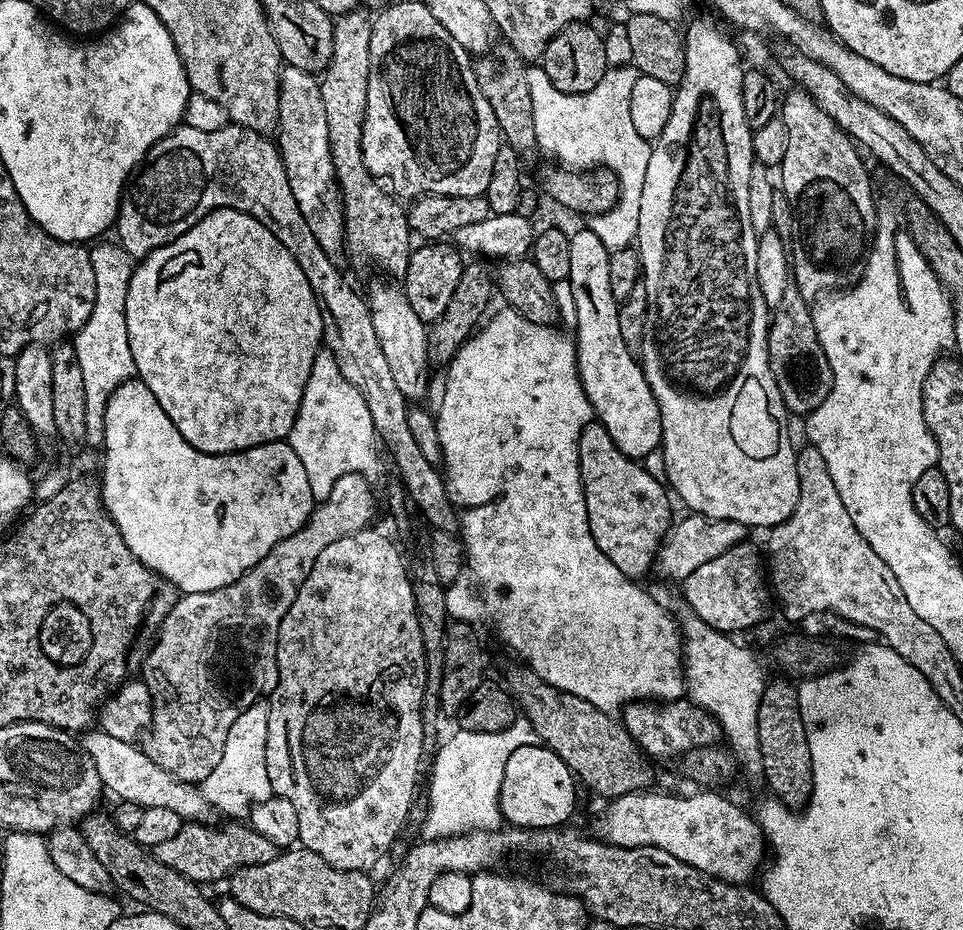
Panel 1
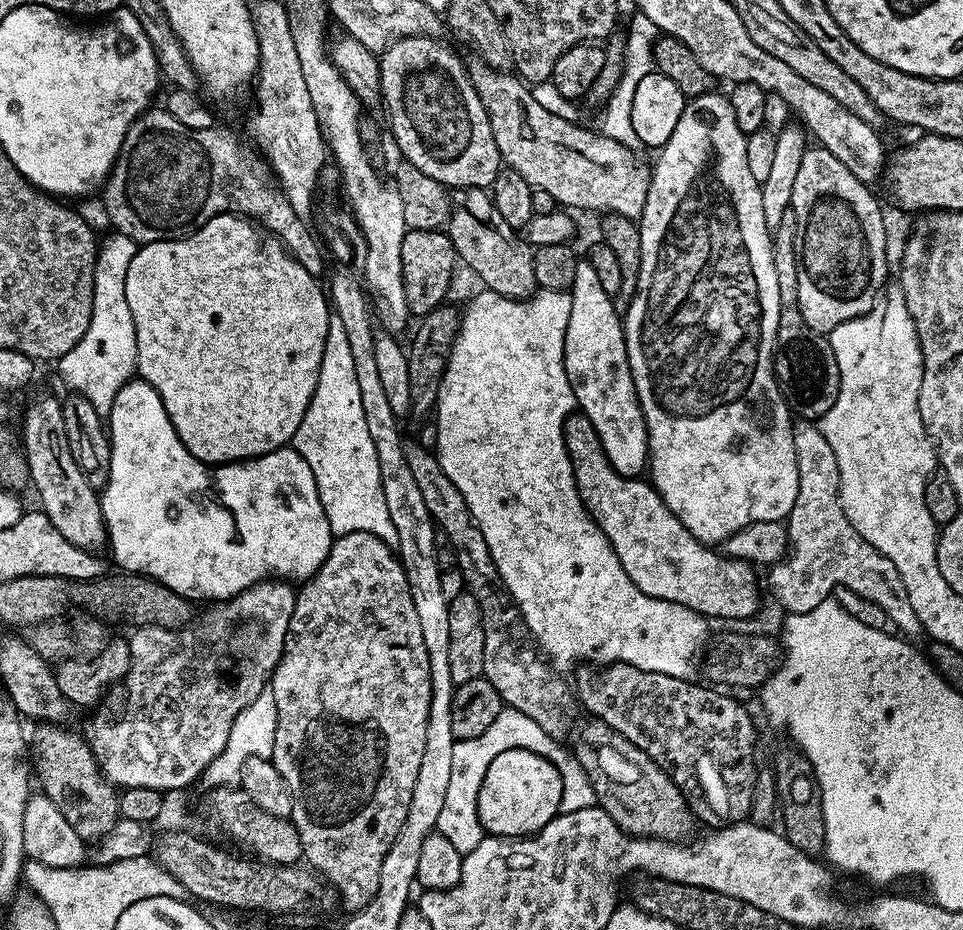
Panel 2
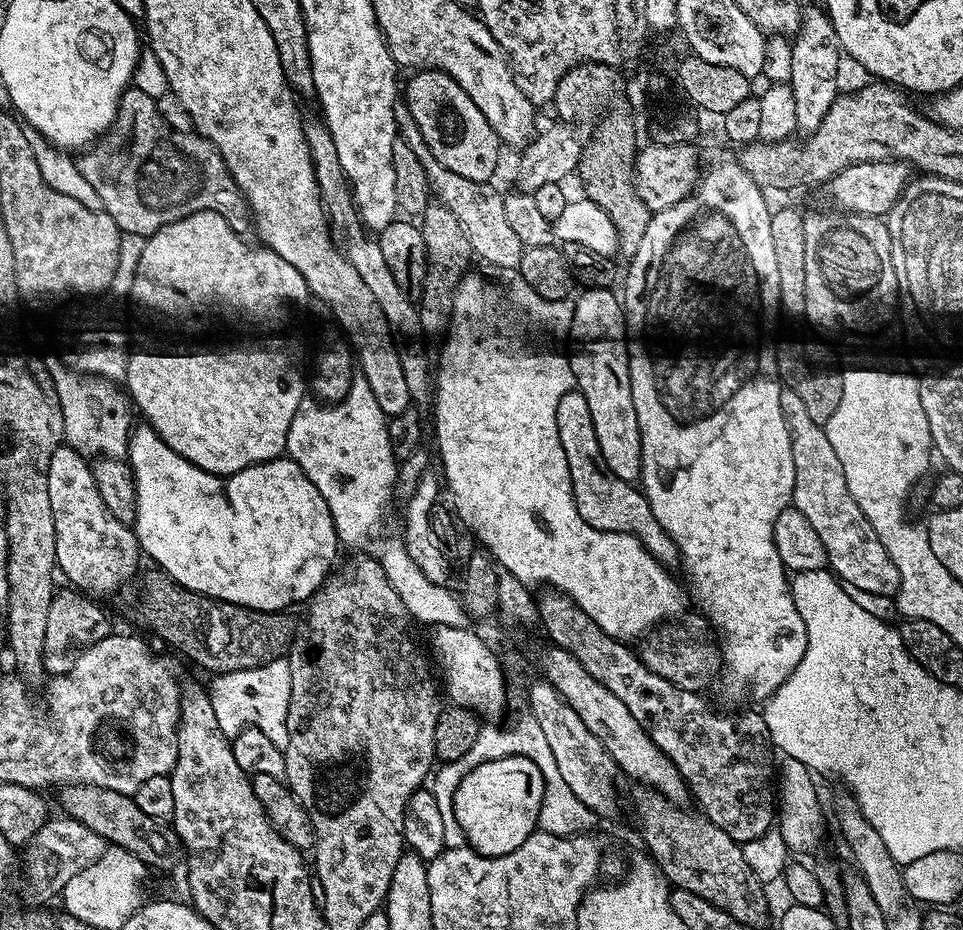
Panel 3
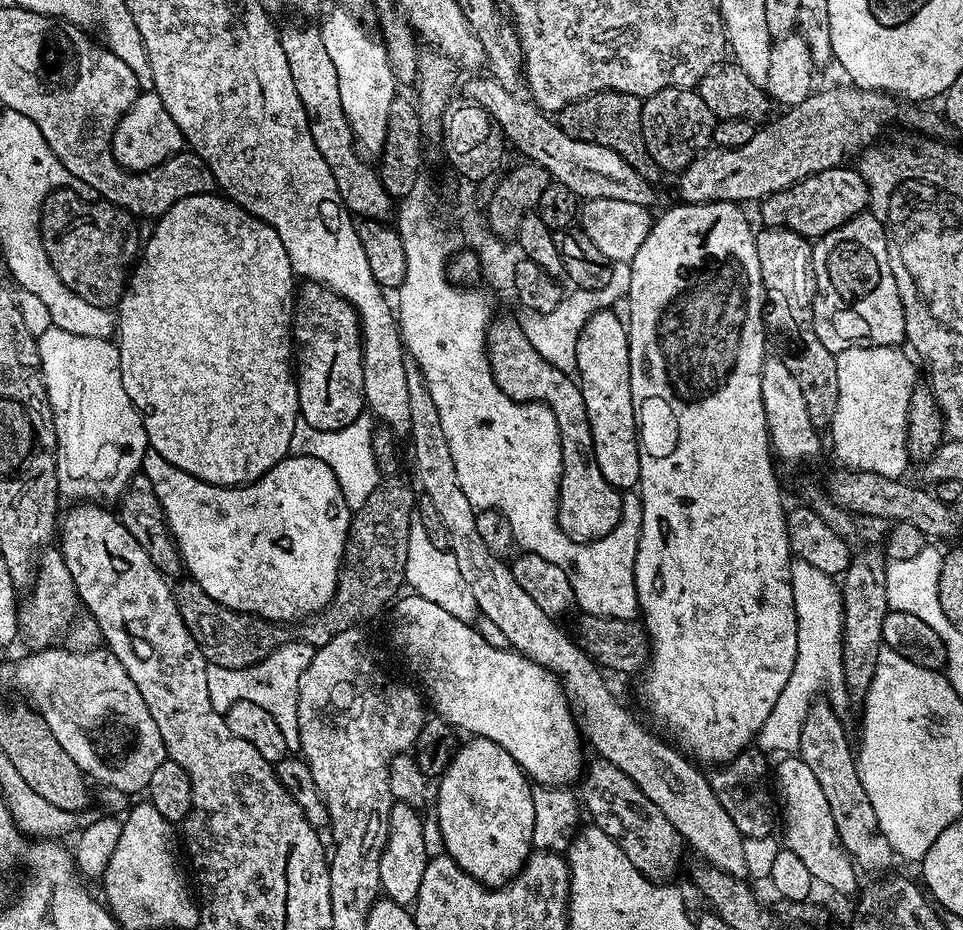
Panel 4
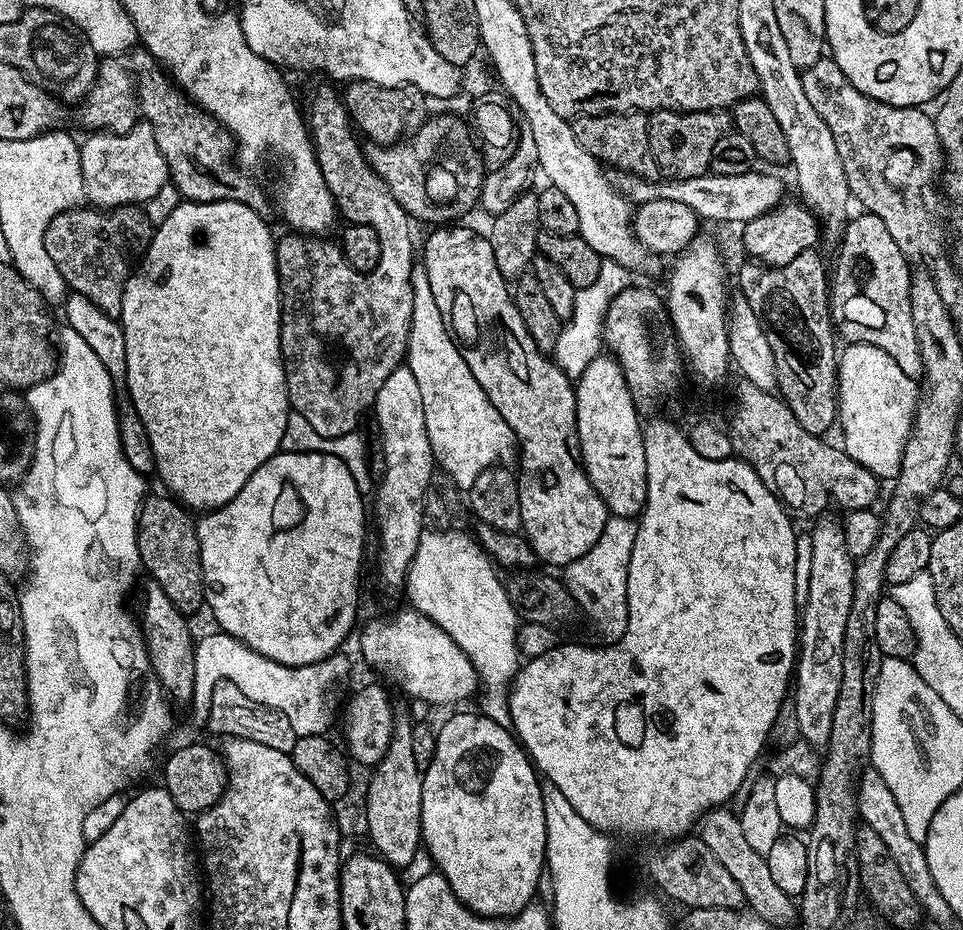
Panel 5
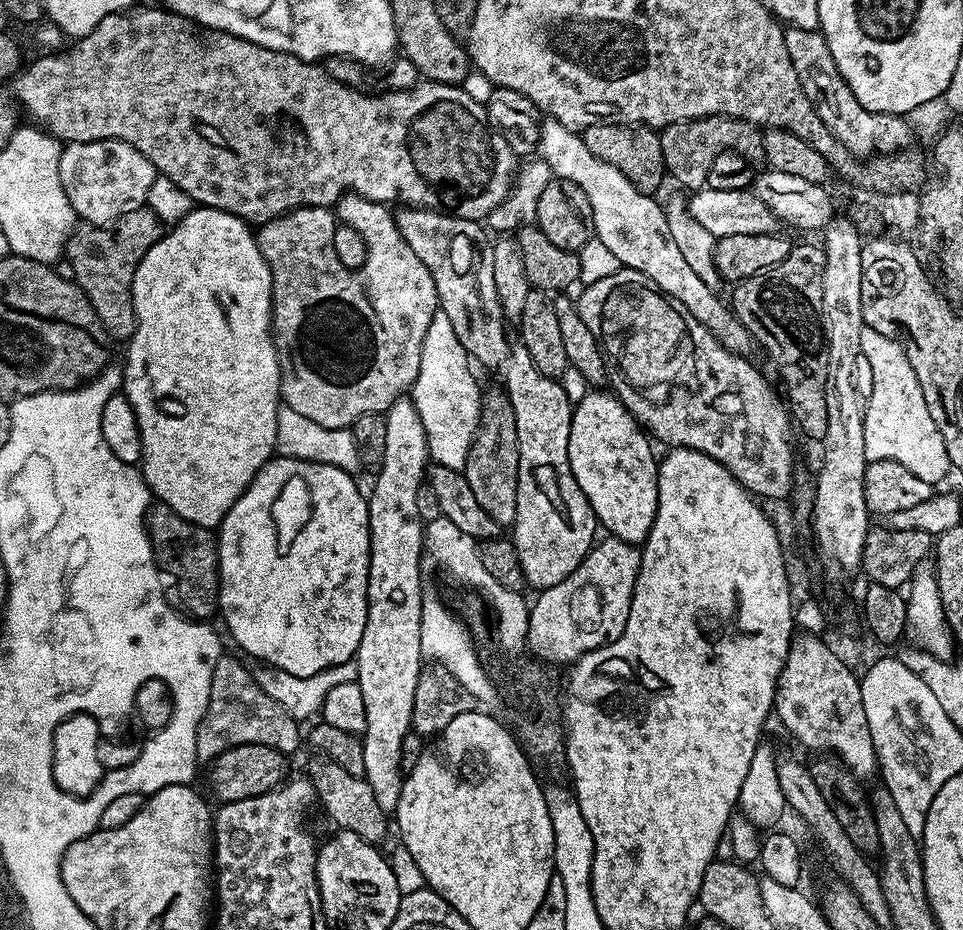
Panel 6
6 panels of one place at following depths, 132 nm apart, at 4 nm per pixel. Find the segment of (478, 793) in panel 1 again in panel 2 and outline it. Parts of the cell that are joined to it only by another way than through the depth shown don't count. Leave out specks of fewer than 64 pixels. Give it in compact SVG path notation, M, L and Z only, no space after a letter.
M507 706L500 711L498 718L494 718L494 723L485 732L478 734L478 738L457 740L450 762L450 786L446 789L446 798L442 801L442 812L438 814L435 831L440 832L442 838L448 839L454 846L454 850L462 854L478 846L478 842L486 835L480 824L476 805L482 778L486 778L486 770L490 770L490 762L494 762L494 758L498 758L502 750L515 748L525 748L540 756L547 756L560 769L560 773L563 774L560 812L573 813L575 810L595 807L597 795L594 794L594 788L590 784L588 775L582 770L581 763L575 759L570 763L569 753L567 756L556 744L559 744L557 737L546 734L546 730L542 730L542 726L534 722L534 718L526 718L526 714Z

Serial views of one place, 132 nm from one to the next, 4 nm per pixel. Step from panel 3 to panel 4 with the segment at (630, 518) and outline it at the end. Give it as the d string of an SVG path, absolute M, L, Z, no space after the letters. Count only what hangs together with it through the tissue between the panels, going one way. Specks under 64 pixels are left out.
M493 319L486 333L488 365L499 388L512 400L547 404L554 414L562 446L560 493L556 495L556 521L571 540L588 544L621 527L624 502L621 493L598 470L586 402L579 383L569 373L556 369L527 341L521 321Z

